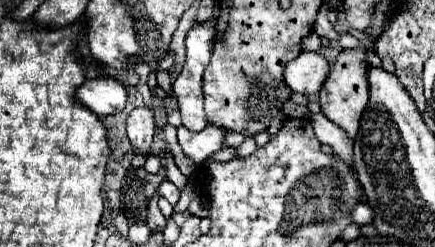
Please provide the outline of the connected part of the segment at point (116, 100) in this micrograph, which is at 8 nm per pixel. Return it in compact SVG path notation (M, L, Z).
M85 79L83 85L75 91L77 101L93 111L99 117L119 113L127 105L125 87L115 79Z

